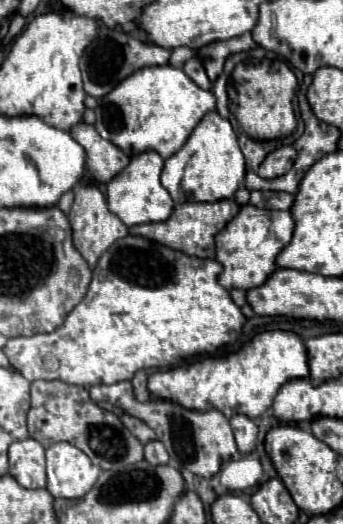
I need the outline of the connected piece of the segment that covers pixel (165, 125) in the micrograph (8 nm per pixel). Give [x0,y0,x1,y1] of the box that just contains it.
[96,64,216,158]

